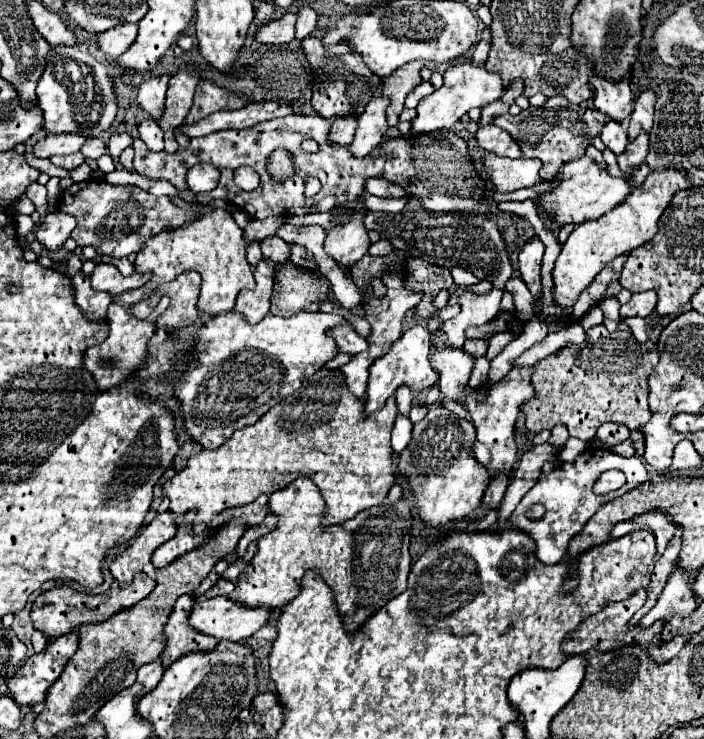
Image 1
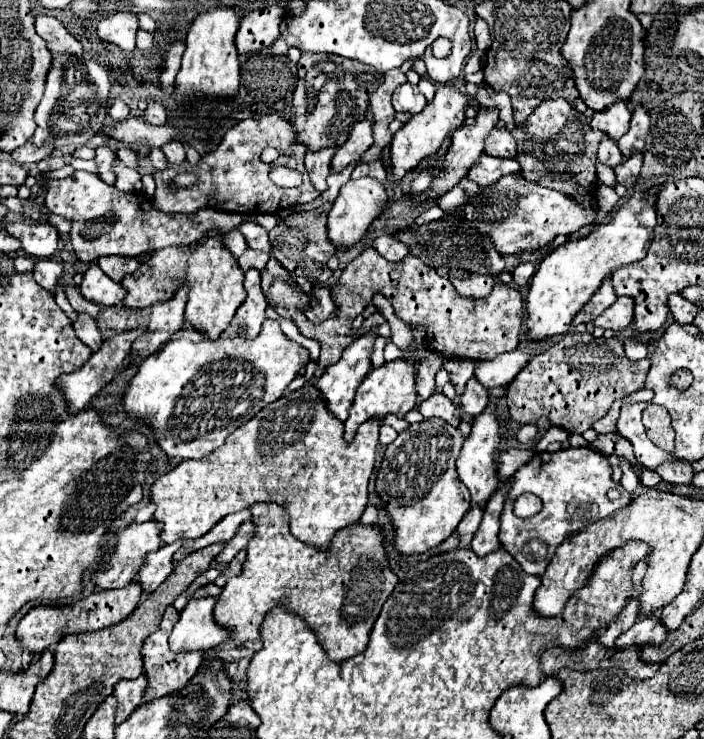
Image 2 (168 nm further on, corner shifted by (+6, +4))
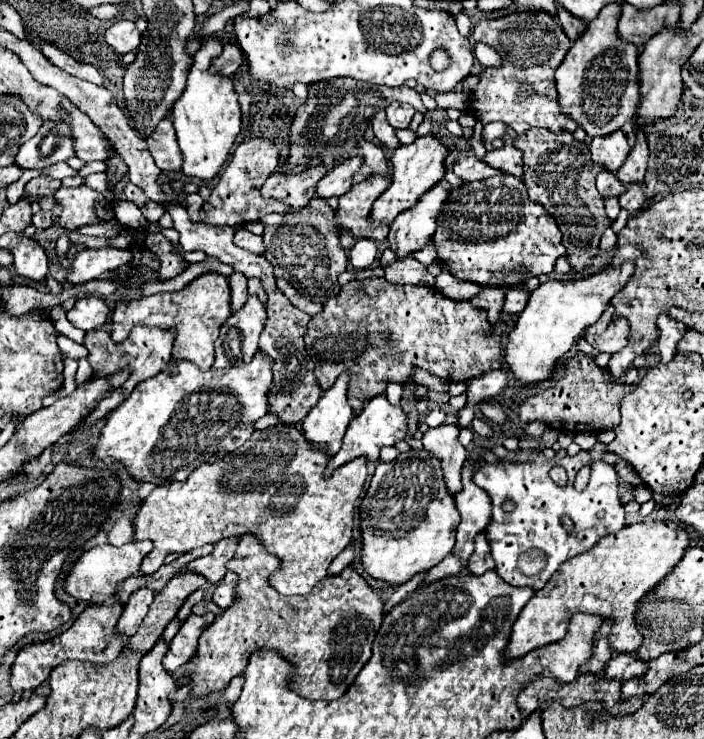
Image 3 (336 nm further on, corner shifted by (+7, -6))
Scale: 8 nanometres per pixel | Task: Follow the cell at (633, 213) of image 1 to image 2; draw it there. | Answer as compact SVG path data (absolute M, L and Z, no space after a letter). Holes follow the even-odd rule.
M644 189L634 191L634 195L622 203L608 223L594 225L594 229L580 239L568 239L548 253L538 271L530 281L530 293L526 297L528 311L528 337L544 339L550 335L566 333L570 329L572 317L588 303L596 293L606 275L614 269L640 261L650 245L652 229L656 225L656 193Z

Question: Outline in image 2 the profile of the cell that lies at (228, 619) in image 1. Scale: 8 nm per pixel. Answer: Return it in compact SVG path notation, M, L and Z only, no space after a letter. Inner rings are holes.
M214 597L190 599L190 603L182 609L178 623L170 633L170 649L172 651L196 651L210 649L226 639L230 639L230 631L224 625L214 621Z

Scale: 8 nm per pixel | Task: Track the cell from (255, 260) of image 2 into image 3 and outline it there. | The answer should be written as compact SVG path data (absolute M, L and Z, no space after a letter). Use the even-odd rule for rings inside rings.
M233 273L229 277L229 287L231 287L231 313L237 313L247 303L247 279L243 279L243 275L239 273Z

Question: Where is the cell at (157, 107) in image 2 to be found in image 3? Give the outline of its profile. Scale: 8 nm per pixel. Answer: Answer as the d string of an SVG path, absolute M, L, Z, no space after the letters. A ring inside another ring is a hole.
M163 119L153 135L147 139L147 149L155 159L155 165L165 173L181 171L183 165L183 153L177 145L175 129L169 119Z

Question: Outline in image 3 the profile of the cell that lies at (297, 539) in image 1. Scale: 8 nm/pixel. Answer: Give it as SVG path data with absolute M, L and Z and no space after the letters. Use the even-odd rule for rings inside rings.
M245 535L243 539L239 539L235 557L231 559L231 563L227 563L227 569L235 571L239 577L237 601L233 607L225 609L219 619L215 619L215 623L209 627L207 633L199 637L197 653L185 665L187 679L191 681L193 697L205 697L209 693L225 689L233 677L241 675L241 669L247 667L249 657L255 651L261 651L263 647L279 651L279 655L295 667L289 679L291 689L297 695L311 699L311 701L339 699L349 689L349 685L355 681L363 665L369 661L371 645L373 645L373 639L383 619L383 601L381 601L379 591L373 591L361 575L357 575L351 567L347 567L343 569L341 575L327 577L321 583L317 583L313 591L305 597L283 597L267 583L267 577L271 575L271 571L275 571L275 567L279 567L279 561L267 555L263 551L263 545L255 537Z

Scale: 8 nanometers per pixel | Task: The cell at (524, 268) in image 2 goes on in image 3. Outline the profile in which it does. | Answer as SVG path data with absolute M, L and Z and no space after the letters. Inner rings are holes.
M515 287L515 289L507 291L505 303L503 303L503 313L507 313L507 315L519 315L525 309L527 299L529 299L529 293L525 289L521 289L521 287Z

